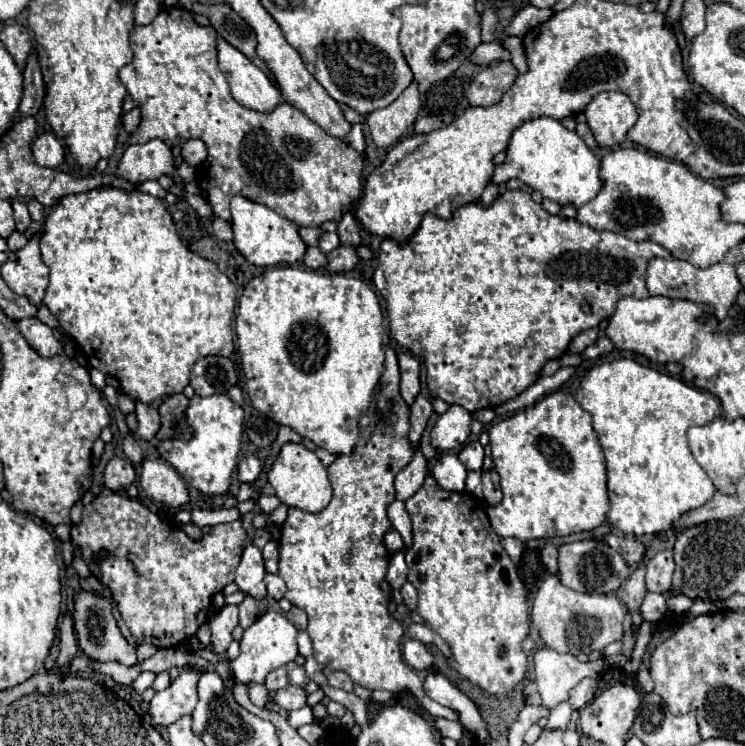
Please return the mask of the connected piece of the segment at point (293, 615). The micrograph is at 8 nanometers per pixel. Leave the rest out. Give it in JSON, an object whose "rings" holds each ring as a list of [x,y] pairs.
{"rings":[[[292,606],[292,610],[286,614],[286,618],[288,618],[288,620],[290,620],[298,630],[306,630],[306,626],[308,626],[308,616],[304,614],[302,608]]]}

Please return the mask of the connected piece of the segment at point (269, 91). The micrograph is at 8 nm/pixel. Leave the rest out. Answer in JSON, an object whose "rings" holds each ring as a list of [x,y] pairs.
{"rings":[[[222,38],[218,40],[218,66],[230,84],[232,98],[238,104],[256,112],[272,112],[284,102],[278,86],[240,50]]]}

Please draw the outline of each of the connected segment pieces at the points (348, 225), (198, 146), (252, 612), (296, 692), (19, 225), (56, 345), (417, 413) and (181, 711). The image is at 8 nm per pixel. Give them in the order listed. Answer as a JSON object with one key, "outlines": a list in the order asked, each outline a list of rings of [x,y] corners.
{"outlines":[[[[346,212],[338,222],[338,236],[340,236],[340,244],[344,246],[360,246],[360,228],[352,212]]],[[[188,140],[182,146],[182,158],[194,168],[198,168],[204,162],[206,154],[208,154],[208,148],[202,140]]],[[[246,596],[244,602],[238,608],[240,608],[240,626],[246,630],[258,618],[258,604],[256,604],[256,600],[252,596]]],[[[286,686],[272,694],[272,700],[286,710],[296,710],[306,706],[306,690],[300,686]]],[[[12,200],[12,208],[14,208],[14,220],[16,220],[16,230],[18,232],[24,232],[30,224],[30,214],[28,214],[28,208],[24,202],[18,202],[18,200]]],[[[24,318],[18,322],[18,330],[26,338],[26,342],[42,356],[42,358],[52,358],[58,354],[64,354],[64,348],[60,340],[54,336],[52,328],[42,324],[38,318]]],[[[418,396],[416,402],[410,406],[410,444],[412,448],[418,448],[422,432],[428,426],[428,420],[432,414],[434,414],[432,404],[424,396]]],[[[184,670],[176,680],[170,682],[166,690],[156,692],[156,696],[150,702],[150,716],[154,724],[168,726],[176,722],[176,718],[192,714],[198,702],[196,694],[198,680],[200,680],[198,670]]]]}

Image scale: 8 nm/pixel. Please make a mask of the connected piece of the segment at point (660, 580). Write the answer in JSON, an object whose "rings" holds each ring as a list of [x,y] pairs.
{"rings":[[[662,550],[646,562],[646,586],[648,592],[666,594],[670,590],[674,572],[674,558],[672,550]]]}

